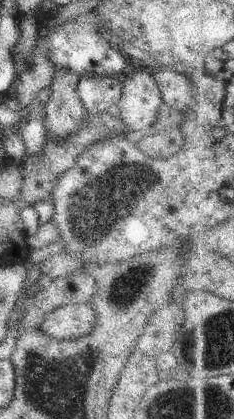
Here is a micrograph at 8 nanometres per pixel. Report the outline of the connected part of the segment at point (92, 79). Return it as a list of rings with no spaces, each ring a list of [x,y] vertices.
[[[83,75],[77,83],[77,95],[87,113],[103,113],[122,95],[122,77]]]

